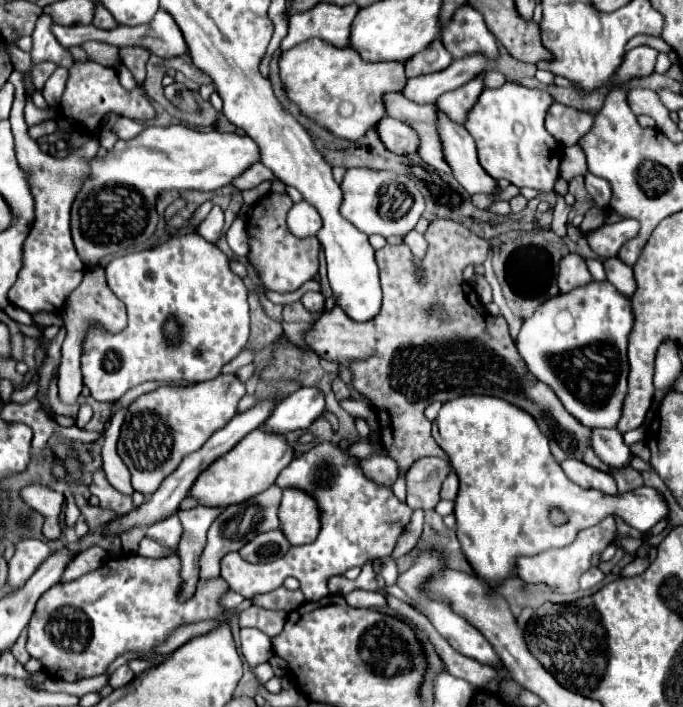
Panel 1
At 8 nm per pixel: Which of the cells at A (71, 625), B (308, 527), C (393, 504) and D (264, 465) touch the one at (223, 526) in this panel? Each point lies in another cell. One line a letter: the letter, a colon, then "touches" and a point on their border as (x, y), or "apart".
A: touches (209, 577)
B: touches (278, 508)
C: touches (222, 556)
D: touches (249, 497)

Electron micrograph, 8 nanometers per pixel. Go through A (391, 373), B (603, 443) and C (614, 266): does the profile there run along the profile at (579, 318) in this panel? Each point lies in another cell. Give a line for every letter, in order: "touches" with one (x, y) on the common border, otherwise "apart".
A: touches (549, 386)
B: touches (602, 427)
C: touches (617, 289)

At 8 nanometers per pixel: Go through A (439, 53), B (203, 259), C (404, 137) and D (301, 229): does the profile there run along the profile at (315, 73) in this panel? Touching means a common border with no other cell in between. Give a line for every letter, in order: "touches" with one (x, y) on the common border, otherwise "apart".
A: touches (404, 70)
B: apart
C: touches (378, 121)
D: apart

